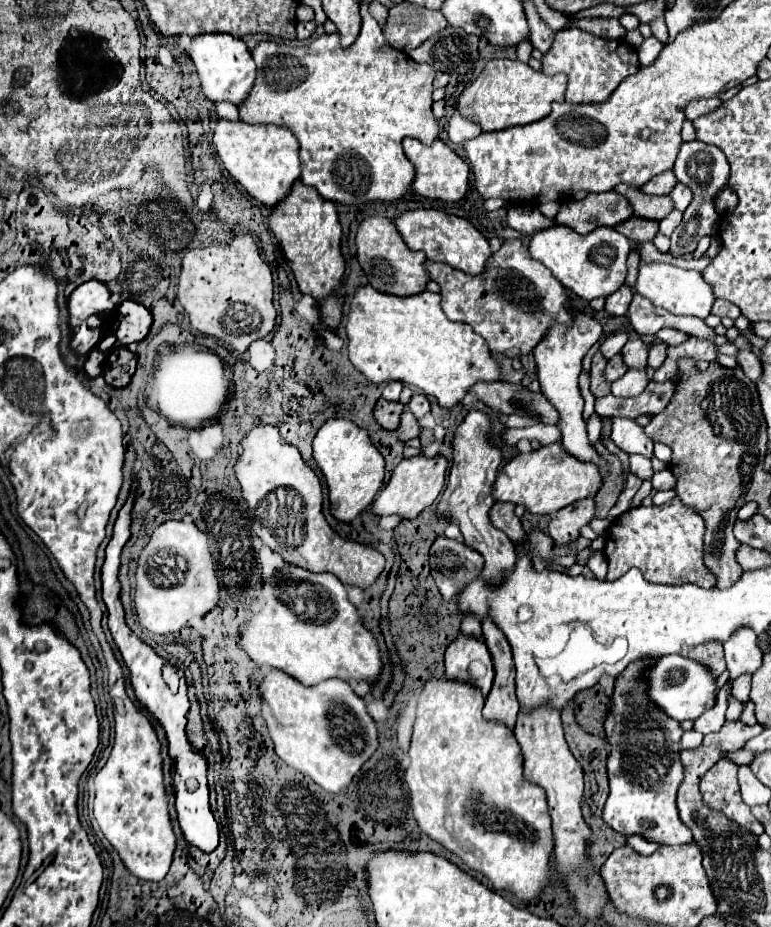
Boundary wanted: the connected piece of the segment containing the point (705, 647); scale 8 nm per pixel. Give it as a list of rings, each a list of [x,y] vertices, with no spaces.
[[[710,640],[700,646],[692,646],[688,656],[694,658],[696,662],[702,662],[704,666],[708,666],[714,672],[714,676],[720,676],[726,670],[722,642],[718,642],[718,640]]]

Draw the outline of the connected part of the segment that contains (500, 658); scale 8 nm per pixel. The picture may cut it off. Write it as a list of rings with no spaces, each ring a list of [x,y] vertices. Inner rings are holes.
[[[490,618],[482,620],[482,634],[488,644],[488,650],[494,660],[494,682],[492,690],[488,692],[486,704],[482,714],[488,720],[504,722],[506,726],[514,728],[516,714],[520,710],[518,698],[516,698],[516,684],[514,684],[514,662],[512,662],[512,650],[506,642],[506,636]]]

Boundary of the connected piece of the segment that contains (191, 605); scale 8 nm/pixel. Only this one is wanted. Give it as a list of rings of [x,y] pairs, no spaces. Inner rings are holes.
[[[170,520],[158,526],[140,554],[136,570],[136,614],[140,624],[156,634],[176,632],[192,616],[208,614],[218,602],[218,580],[214,574],[208,536],[196,524]]]

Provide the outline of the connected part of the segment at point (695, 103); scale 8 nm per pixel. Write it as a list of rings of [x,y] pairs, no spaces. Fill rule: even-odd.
[[[698,98],[698,100],[692,100],[684,106],[684,114],[686,114],[686,120],[694,120],[702,114],[708,114],[712,112],[714,108],[718,108],[722,100],[720,98]]]

